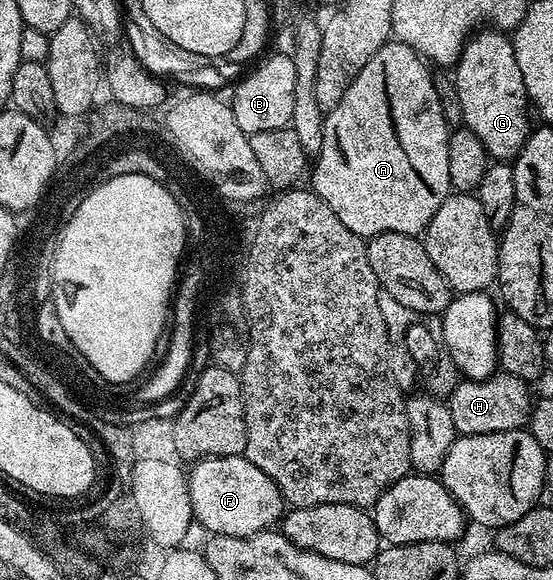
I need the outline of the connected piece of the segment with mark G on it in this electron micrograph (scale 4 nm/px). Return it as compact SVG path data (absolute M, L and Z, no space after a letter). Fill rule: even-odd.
M494 28L480 30L483 31L479 35L468 37L453 67L455 91L463 113L462 125L475 133L492 159L513 160L526 144L529 133L525 80L521 80L521 68L517 68L512 39Z

